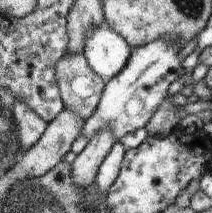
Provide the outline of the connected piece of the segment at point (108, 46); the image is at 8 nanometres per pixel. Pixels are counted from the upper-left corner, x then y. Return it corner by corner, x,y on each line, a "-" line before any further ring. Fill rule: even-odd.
103,21
89,33
85,41
84,56
89,67
104,82
108,82
128,65
131,57
129,46
119,33
111,31
109,24

